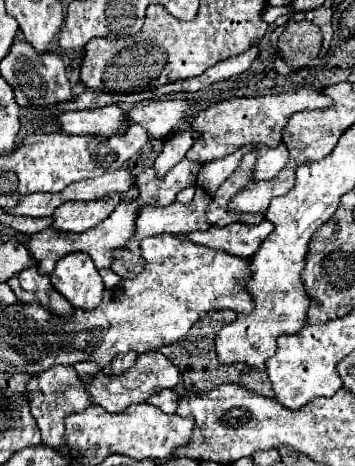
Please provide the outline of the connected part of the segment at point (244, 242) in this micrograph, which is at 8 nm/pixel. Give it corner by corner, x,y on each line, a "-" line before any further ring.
262,221
258,225
246,225
246,223
232,223
226,227
212,227
202,233
186,233
176,235
178,239
188,239
196,245
204,245
210,249
220,249
236,257
250,257
258,251
262,241
272,231
270,221

